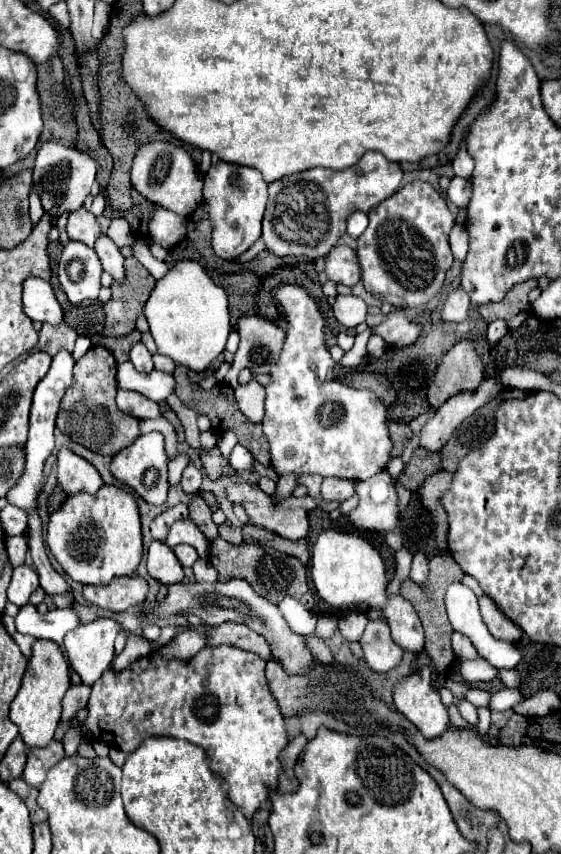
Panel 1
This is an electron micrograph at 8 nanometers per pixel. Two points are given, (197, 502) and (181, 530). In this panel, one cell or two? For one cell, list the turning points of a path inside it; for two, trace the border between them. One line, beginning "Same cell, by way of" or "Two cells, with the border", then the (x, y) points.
Two cells, with the border (189, 518), (204, 532), (204, 535), (210, 540)

